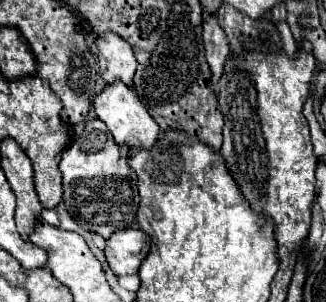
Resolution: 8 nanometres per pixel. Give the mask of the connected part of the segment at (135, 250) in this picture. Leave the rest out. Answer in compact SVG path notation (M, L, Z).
M116 230L108 240L106 240L106 260L108 266L116 276L124 274L136 274L142 260L148 256L150 250L150 238L142 230Z

